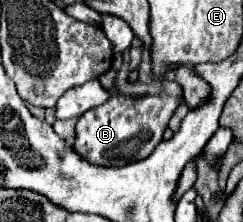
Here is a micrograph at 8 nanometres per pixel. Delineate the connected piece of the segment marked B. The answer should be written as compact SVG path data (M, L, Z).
M166 82L166 88L168 90L164 96L120 96L118 88L112 86L108 90L110 98L104 104L90 108L78 118L76 142L72 146L74 152L86 158L90 164L100 166L124 166L148 158L162 140L168 120L176 110L178 96L182 96L182 90L176 82Z

